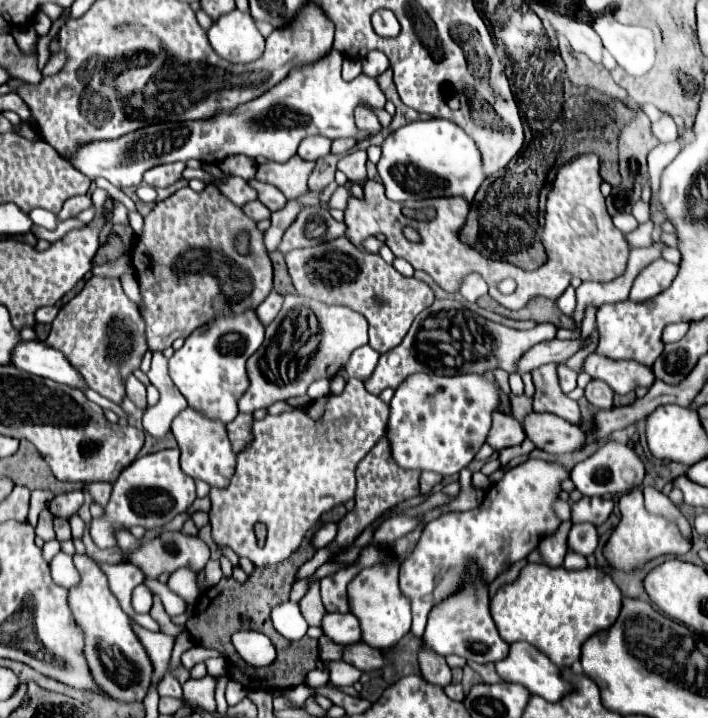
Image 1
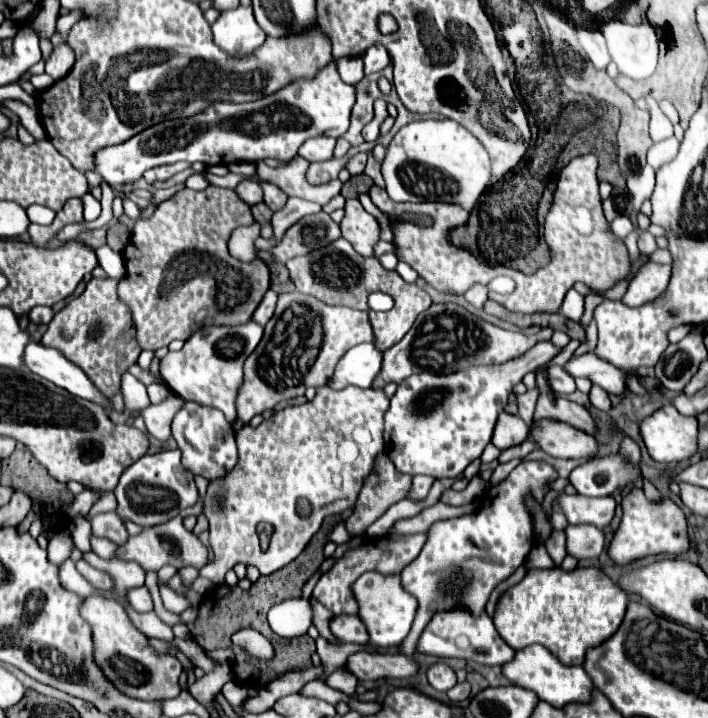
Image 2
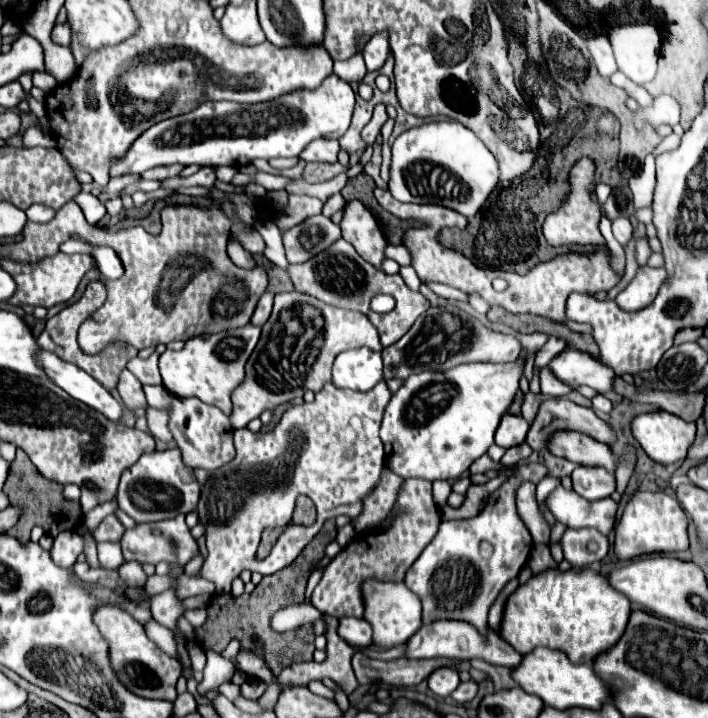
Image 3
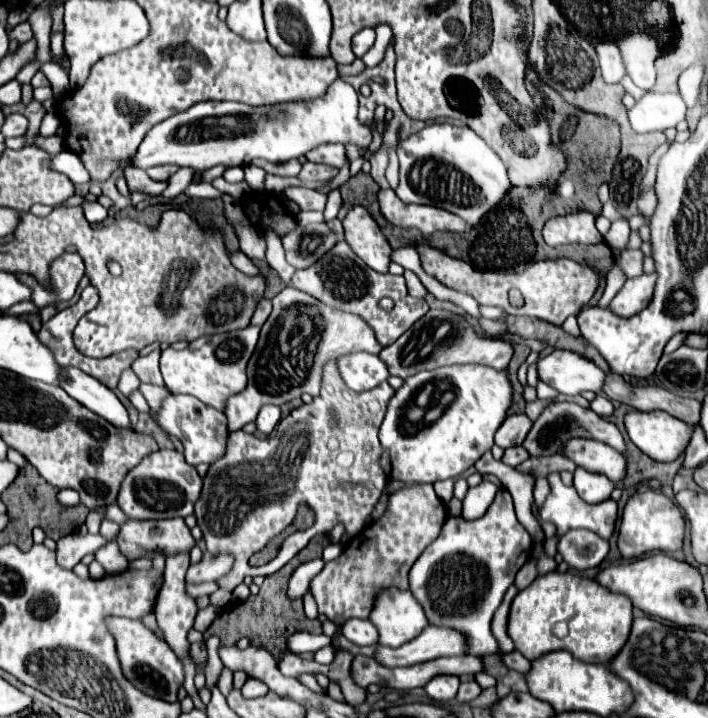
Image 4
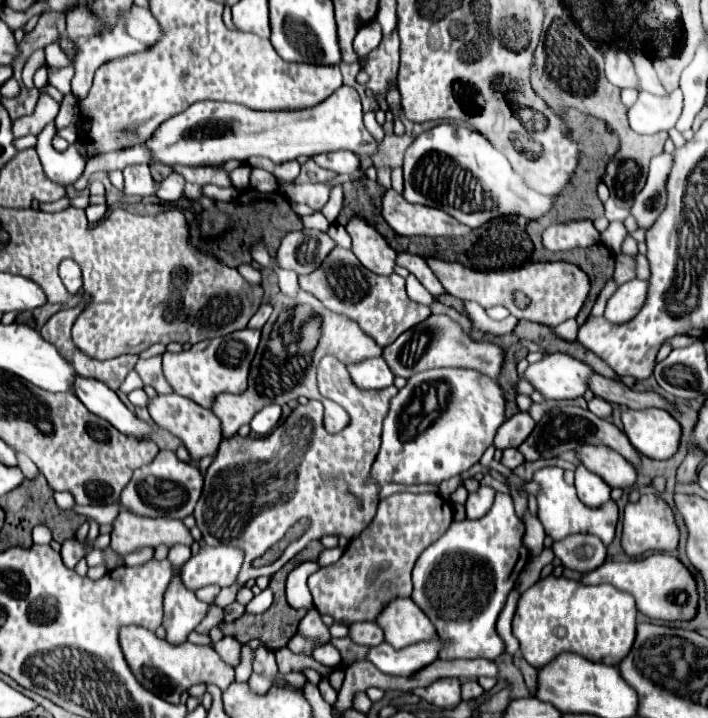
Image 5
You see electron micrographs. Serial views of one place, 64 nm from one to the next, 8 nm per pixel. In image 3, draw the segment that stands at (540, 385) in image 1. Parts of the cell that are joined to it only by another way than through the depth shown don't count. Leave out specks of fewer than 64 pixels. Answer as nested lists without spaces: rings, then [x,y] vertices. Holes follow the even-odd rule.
[[[548,398],[540,404],[534,424],[530,426],[530,432],[526,436],[526,442],[532,446],[532,450],[544,450],[546,440],[550,438],[548,434],[556,430],[576,430],[604,444],[614,442],[612,428],[608,428],[608,424],[604,424],[592,412],[592,408],[578,406],[564,398]]]

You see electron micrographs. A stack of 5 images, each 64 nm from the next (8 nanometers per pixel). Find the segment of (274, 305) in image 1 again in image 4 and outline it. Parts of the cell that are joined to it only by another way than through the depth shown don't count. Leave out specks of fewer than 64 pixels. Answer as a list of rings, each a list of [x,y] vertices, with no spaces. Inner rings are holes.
[[[262,298],[258,308],[256,308],[256,312],[254,312],[254,316],[252,316],[252,324],[254,326],[262,326],[268,320],[270,312],[272,312],[272,302],[268,298]]]

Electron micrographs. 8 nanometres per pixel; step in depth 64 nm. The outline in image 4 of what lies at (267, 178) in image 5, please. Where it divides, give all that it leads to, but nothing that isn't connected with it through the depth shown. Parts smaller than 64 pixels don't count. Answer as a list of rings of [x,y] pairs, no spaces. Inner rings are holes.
[[[252,164],[244,166],[244,174],[246,174],[246,182],[252,190],[258,190],[258,188],[262,190],[264,188],[264,176],[266,174],[258,166],[252,166]]]

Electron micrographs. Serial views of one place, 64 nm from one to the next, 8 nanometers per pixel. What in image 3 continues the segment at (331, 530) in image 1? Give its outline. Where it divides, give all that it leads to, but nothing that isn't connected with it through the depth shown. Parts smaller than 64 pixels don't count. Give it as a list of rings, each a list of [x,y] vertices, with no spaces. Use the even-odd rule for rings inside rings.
[[[346,524],[342,528],[338,528],[338,534],[336,534],[336,542],[344,548],[348,542],[352,542],[356,538],[356,532],[352,528],[352,524]]]

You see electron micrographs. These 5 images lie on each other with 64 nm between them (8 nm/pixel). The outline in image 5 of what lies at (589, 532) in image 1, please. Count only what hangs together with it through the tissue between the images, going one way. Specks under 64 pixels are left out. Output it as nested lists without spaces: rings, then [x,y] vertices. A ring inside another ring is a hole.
[[[588,534],[566,536],[564,540],[554,542],[552,550],[566,568],[580,572],[590,572],[606,560],[606,546],[602,540]]]

